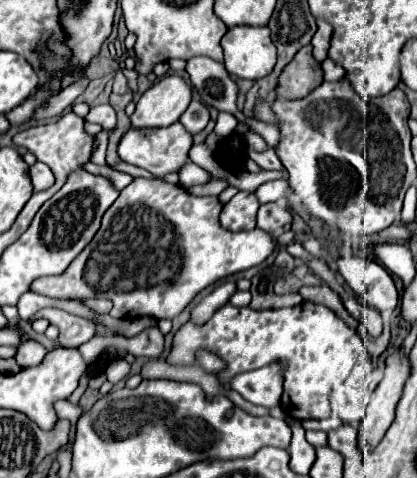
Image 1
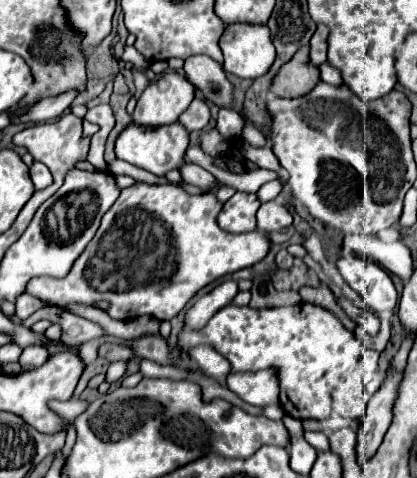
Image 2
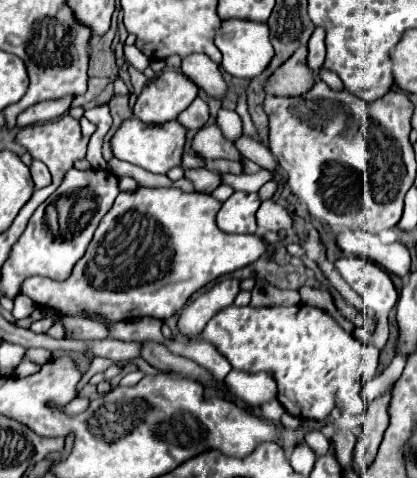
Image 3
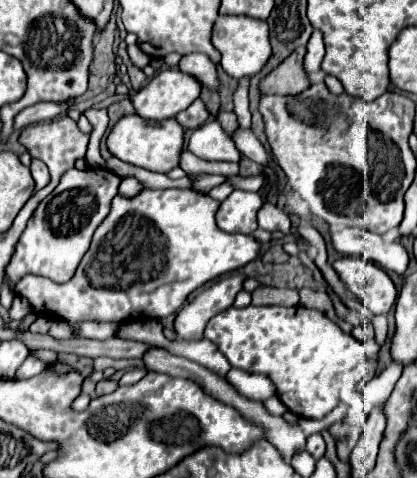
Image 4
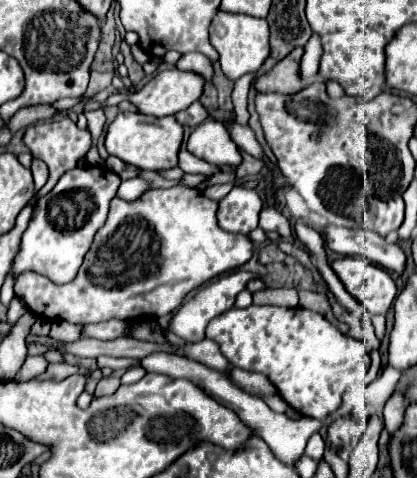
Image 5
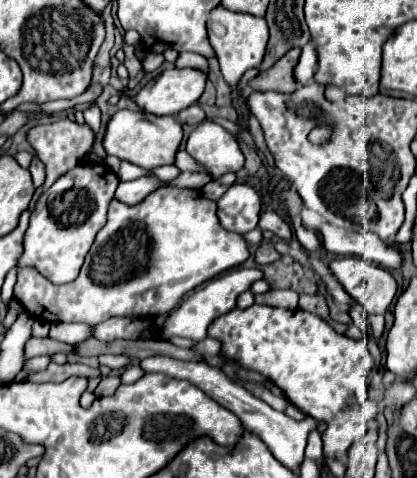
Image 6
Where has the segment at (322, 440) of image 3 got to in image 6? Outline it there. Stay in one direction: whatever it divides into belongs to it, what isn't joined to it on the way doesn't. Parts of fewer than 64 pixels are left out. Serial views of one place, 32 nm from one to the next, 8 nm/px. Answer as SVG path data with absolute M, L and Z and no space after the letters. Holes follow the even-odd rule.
M313 430L308 436L308 446L305 449L305 457L312 460L320 460L323 458L323 442L321 434L318 430Z

